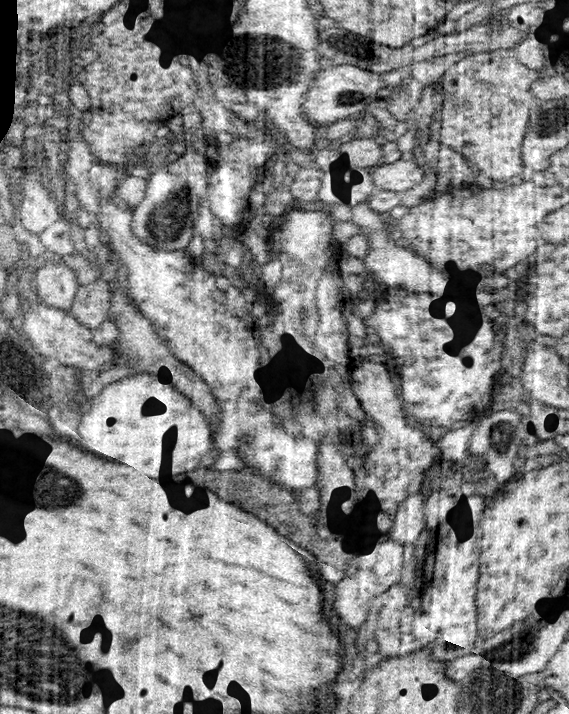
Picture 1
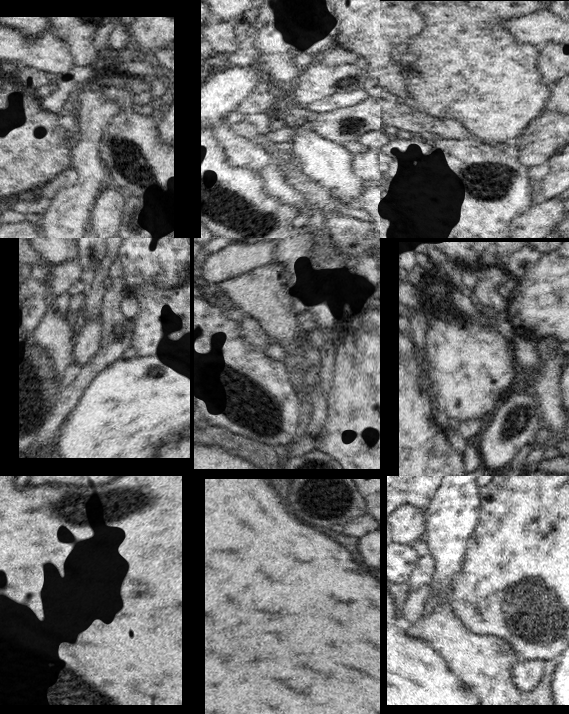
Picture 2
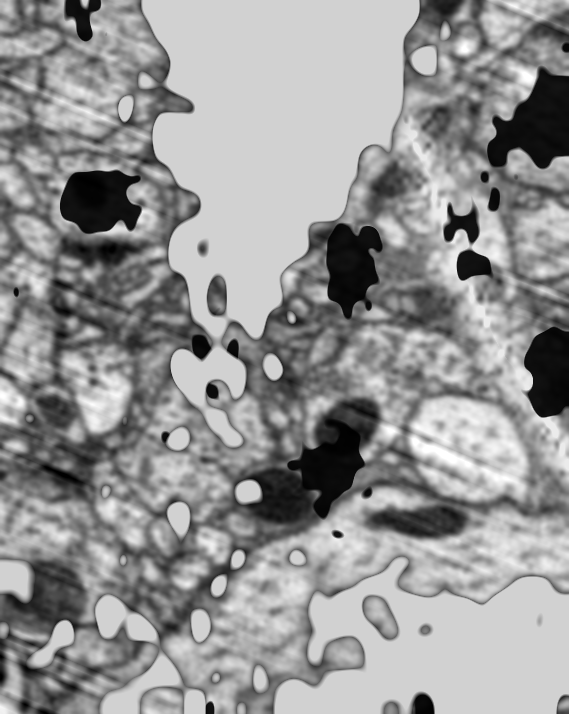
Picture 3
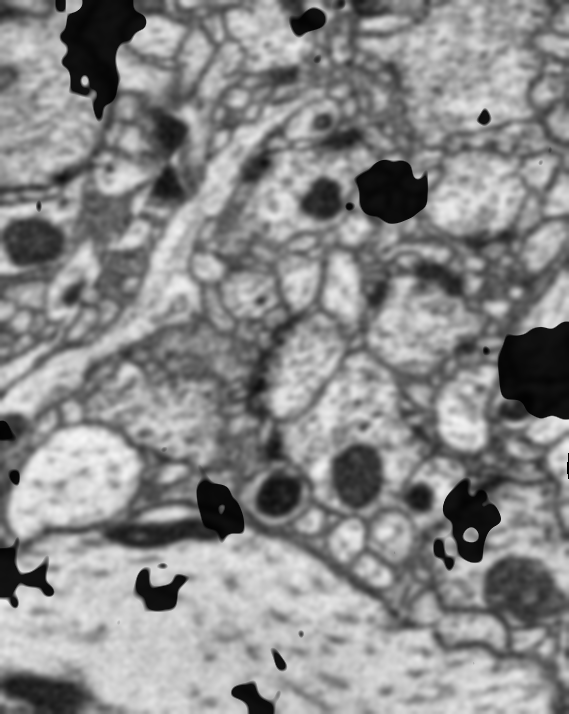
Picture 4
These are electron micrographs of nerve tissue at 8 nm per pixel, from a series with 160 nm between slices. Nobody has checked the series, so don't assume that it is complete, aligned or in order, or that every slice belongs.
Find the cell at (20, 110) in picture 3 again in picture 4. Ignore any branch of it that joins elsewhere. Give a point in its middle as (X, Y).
(562, 125)

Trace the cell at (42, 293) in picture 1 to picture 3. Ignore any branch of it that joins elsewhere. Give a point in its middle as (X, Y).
(548, 242)

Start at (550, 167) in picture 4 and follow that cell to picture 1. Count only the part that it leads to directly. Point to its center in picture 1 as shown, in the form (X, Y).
(551, 125)

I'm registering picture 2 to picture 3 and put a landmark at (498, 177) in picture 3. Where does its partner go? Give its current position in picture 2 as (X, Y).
(56, 187)

